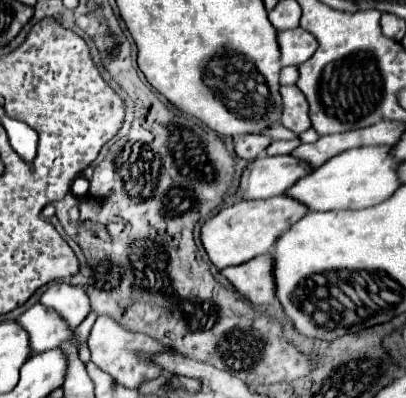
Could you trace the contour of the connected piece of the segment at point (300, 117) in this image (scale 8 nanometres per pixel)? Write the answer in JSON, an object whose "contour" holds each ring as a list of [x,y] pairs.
{"contour":[[[290,85],[290,87],[282,87],[280,95],[282,95],[282,107],[284,107],[284,111],[280,115],[280,123],[294,133],[302,133],[302,131],[310,129],[308,101],[302,95],[302,91],[296,89],[294,85]]]}

